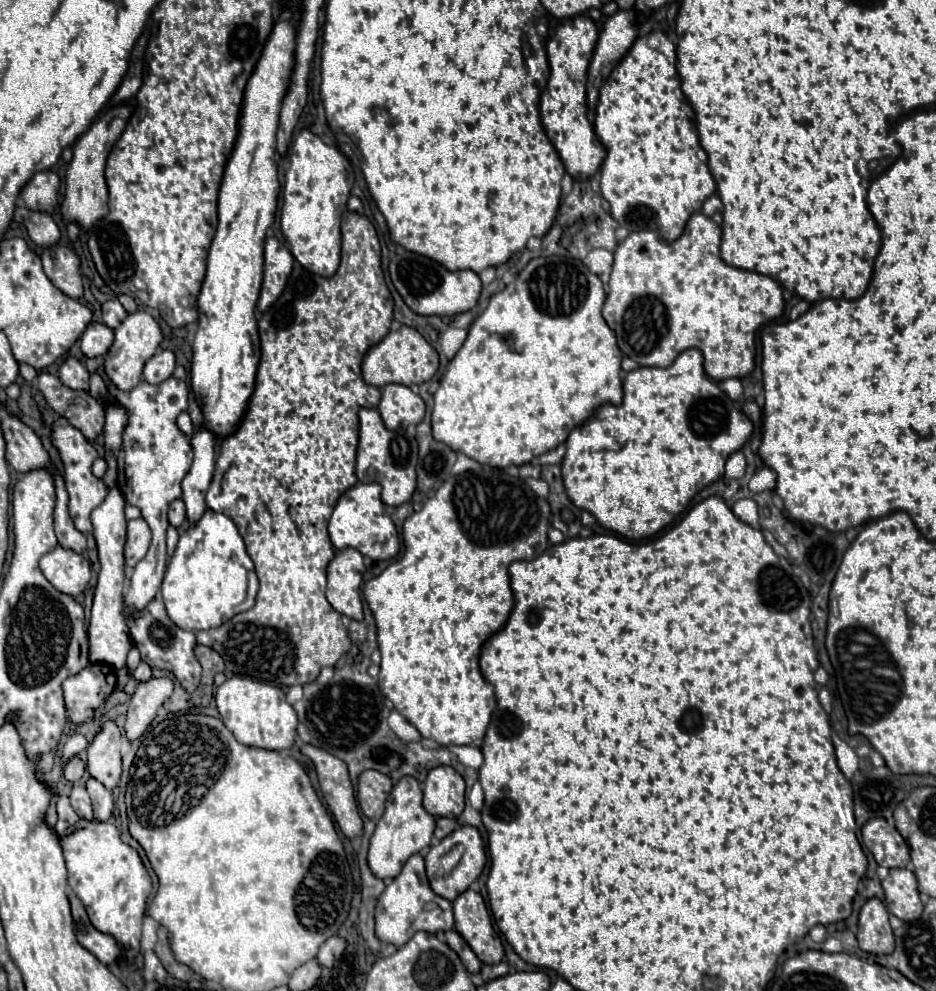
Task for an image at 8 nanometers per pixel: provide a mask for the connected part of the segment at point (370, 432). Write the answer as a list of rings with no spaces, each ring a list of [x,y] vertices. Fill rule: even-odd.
[[[360,409],[360,443],[356,457],[356,477],[360,483],[378,483],[382,487],[382,501],[398,507],[406,503],[416,489],[416,461],[418,443],[408,429],[386,429],[376,409]]]

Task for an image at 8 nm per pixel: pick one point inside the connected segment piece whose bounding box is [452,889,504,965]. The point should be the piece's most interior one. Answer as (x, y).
(473, 922)

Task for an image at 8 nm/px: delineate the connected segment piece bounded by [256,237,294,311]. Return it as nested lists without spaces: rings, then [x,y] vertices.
[[[268,237],[264,245],[264,281],[258,299],[258,311],[266,311],[282,293],[288,275],[292,271],[294,257],[286,243],[278,241],[276,237]]]

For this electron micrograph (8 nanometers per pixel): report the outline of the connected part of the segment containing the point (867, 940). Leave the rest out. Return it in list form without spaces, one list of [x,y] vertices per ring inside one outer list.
[[[868,899],[858,917],[858,945],[866,953],[886,955],[894,951],[894,935],[888,923],[888,911],[880,899]]]

